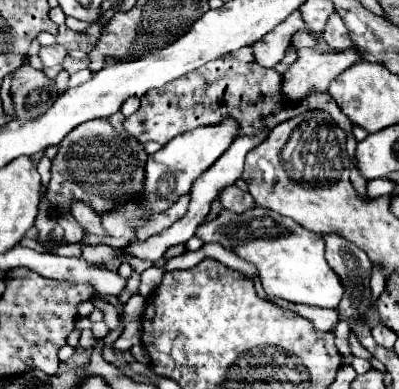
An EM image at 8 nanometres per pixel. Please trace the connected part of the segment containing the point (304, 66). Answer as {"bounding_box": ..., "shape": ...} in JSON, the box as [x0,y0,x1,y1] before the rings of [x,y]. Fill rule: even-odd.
{"bounding_box":[281,47,361,107],"shape":[[[299,47],[297,49],[297,61],[283,73],[283,85],[281,85],[281,99],[283,105],[293,107],[293,105],[301,105],[301,101],[305,101],[311,93],[327,93],[329,89],[329,81],[333,81],[333,77],[337,77],[339,73],[343,73],[349,65],[357,63],[361,59],[361,53],[357,51],[357,47],[353,49],[345,49],[341,53],[321,53],[313,47]]]}

